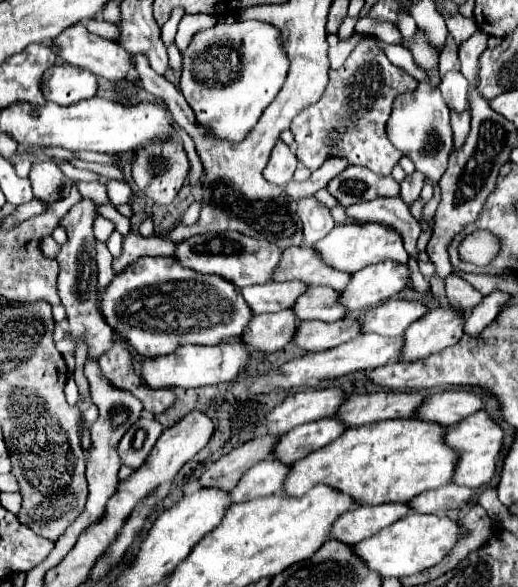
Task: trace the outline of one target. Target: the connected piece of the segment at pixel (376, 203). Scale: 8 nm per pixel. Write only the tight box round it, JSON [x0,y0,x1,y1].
[347,196,435,278]

